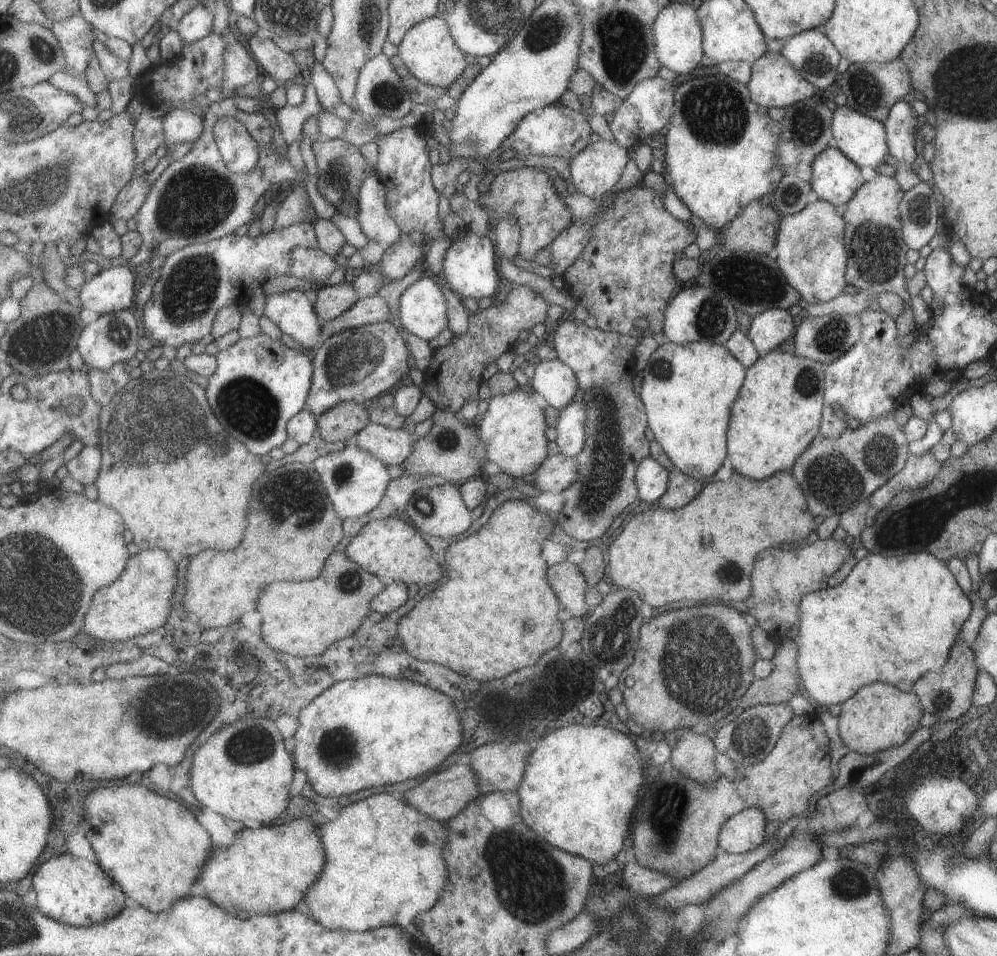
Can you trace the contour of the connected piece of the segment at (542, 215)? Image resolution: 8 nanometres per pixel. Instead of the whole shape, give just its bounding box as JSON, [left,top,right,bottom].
[479,166,573,261]

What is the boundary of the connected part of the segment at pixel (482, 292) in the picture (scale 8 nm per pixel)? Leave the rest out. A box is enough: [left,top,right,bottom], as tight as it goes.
[439,229,501,300]

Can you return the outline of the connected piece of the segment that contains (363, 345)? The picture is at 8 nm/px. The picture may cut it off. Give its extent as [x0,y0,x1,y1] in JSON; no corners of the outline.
[307,320,410,418]

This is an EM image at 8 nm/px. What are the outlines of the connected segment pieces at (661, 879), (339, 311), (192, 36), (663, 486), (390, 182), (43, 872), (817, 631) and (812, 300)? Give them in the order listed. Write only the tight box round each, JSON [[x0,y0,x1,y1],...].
[[621,862,681,896],[314,275,359,325],[176,3,215,45],[636,457,668,504],[375,124,447,239],[33,852,127,926],[794,552,973,708],[773,199,847,305]]

